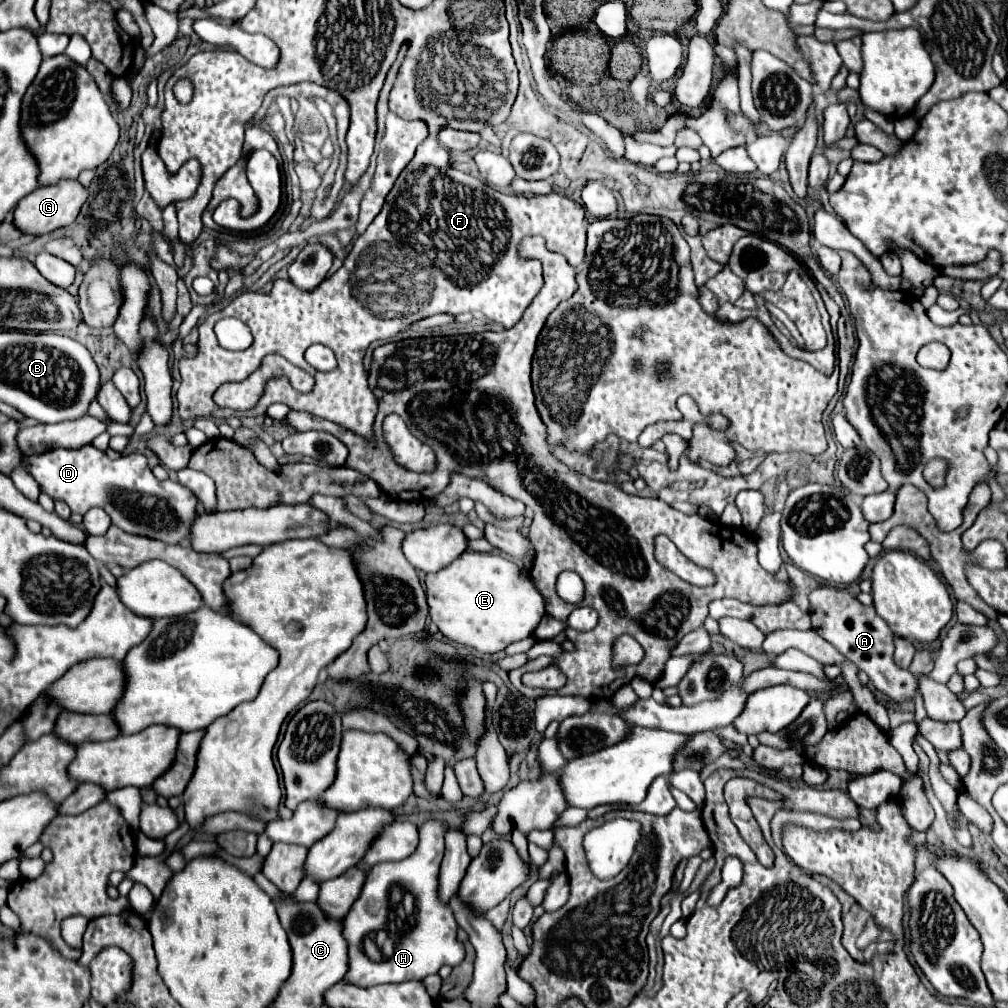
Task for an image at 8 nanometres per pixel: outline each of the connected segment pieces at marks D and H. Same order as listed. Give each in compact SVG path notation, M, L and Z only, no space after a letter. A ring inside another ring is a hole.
M85 445L81 449L51 449L39 455L21 455L21 469L27 471L39 483L41 493L47 493L53 501L65 501L73 513L81 513L81 515L93 507L101 507L109 513L111 521L127 533L161 539L165 543L183 543L189 535L189 525L197 517L197 509L195 509L197 497L187 487L171 479L157 481L147 465L145 455L141 453L123 455L113 461L93 445Z
M435 817L427 819L419 827L419 847L415 849L415 853L401 861L381 861L371 867L361 889L361 895L357 897L351 911L343 919L343 935L349 947L349 971L343 977L345 983L353 983L357 987L371 987L379 983L403 983L411 979L419 981L425 975L437 973L441 965L455 967L463 961L465 951L463 943L457 941L457 921L453 919L453 909L449 905L439 903L437 899L437 875L445 849L445 831L449 829L451 825L447 821ZM395 905L403 905L401 927L397 927L395 917L389 913L391 907ZM369 951L377 951L377 961L367 955Z

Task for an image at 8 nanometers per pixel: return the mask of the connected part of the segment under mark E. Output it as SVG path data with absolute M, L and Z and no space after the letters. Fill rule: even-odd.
M465 551L449 567L429 573L425 587L429 615L439 631L449 641L473 647L479 653L497 653L509 643L533 635L545 615L543 597L525 577L525 571L513 561L491 553Z

